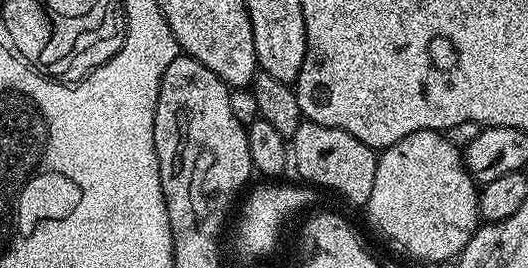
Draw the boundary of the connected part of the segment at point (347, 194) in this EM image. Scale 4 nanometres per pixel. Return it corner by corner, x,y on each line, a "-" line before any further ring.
303,120
302,126
295,131
292,138
292,165
293,168
294,165
298,168
299,175
303,177
299,178
303,182
319,190
331,189
344,200
362,207
372,195
372,183
376,183
378,153
369,145
360,143
360,139
348,135
348,131

